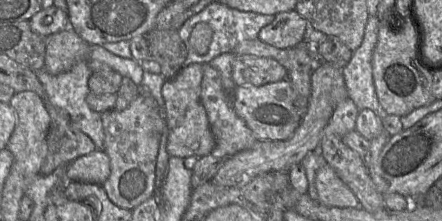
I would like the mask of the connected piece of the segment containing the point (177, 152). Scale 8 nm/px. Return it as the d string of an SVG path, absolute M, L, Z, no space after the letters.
M200 101L189 105L179 124L168 135L167 152L172 157L186 158L209 155L215 148L207 113Z

